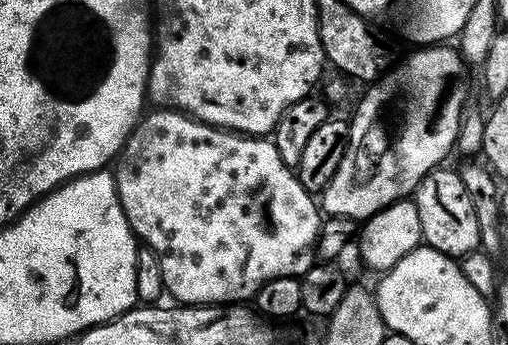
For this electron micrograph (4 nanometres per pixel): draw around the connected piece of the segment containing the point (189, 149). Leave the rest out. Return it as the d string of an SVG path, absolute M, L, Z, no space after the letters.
M155 109L152 115L150 113L144 114L136 123L134 131L131 132L122 151L119 152L117 162L113 167L115 188L119 194L119 203L123 206L123 212L132 231L145 244L146 250L154 252L159 259L166 294L168 296L171 294L175 298L172 300L176 304L239 305L244 301L254 300L259 290L270 279L287 276L301 277L311 268L313 252L316 250L317 240L320 238L321 211L316 200L315 203L311 200L314 199L312 192L303 187L298 174L292 168L290 171L287 168L287 163L288 160L270 138L236 133L222 127L212 127L210 123L202 123L200 119L192 119L190 115L178 109Z

